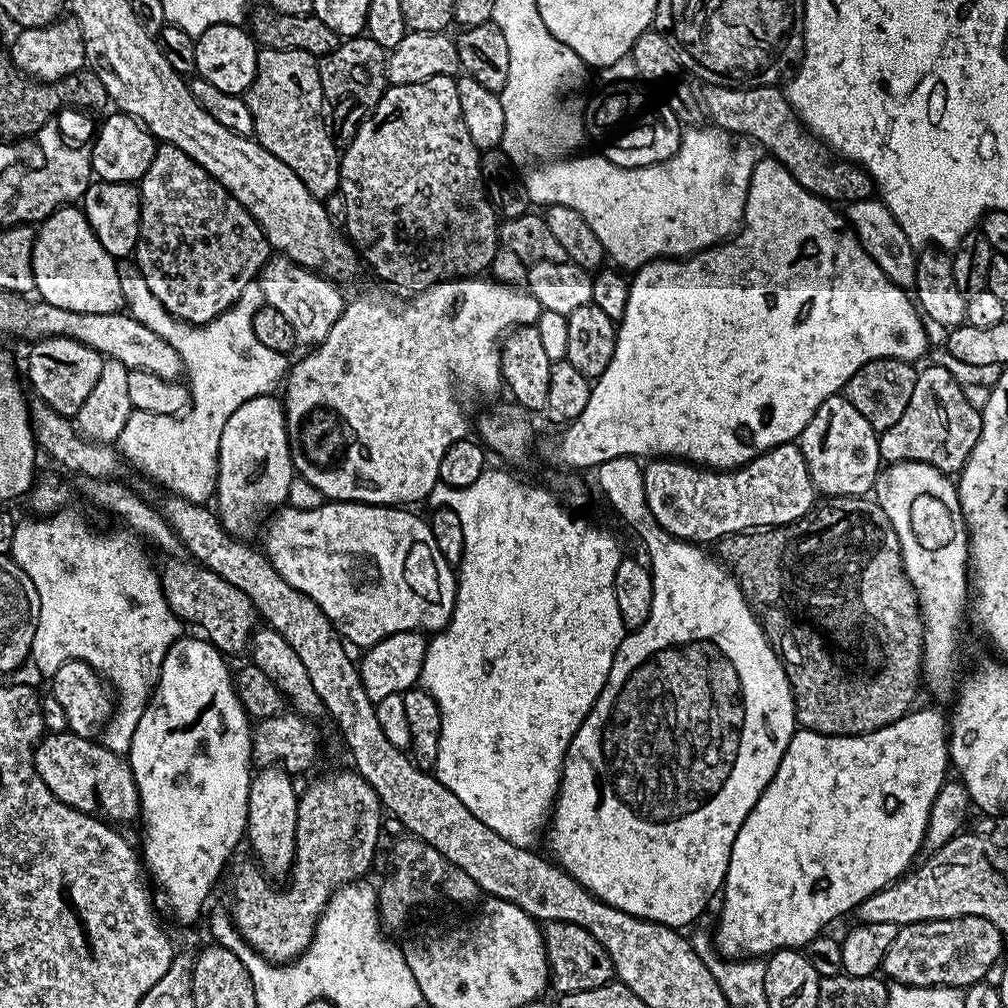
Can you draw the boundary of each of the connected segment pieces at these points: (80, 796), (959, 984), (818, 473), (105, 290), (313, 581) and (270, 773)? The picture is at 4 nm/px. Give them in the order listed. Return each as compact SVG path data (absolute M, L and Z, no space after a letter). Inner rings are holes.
M50 732L36 745L32 761L46 782L48 792L66 806L105 822L135 821L140 815L140 795L123 755L111 752L104 743L73 732Z
M959 916L958 918L946 918L945 920L927 920L926 922L918 922L917 924L901 924L897 927L894 942L890 942L890 950L886 950L886 958L882 965L883 975L889 976L889 981L897 984L908 984L911 988L958 988L966 990L972 984L981 983L983 972L988 972L1000 960L1000 955L1004 952L1005 933L998 930L998 926L994 926L994 922L990 922L986 918L978 918L977 916Z
M837 394L828 396L810 418L798 438L798 447L806 458L812 485L817 493L829 496L867 497L876 487L876 478L882 471L880 438L870 422L850 406L850 402Z
M76 206L57 208L44 220L39 221L35 229L33 242L32 266L35 295L43 303L50 306L62 306L62 310L78 310L82 314L110 314L124 308L122 298L122 282L116 269L117 257L106 254L102 250L102 242L90 230L90 222L86 222L83 211Z
M322 502L317 508L293 508L291 506L281 507L271 513L272 521L264 532L264 544L262 551L268 557L269 562L278 570L294 590L310 597L317 606L330 618L337 632L349 645L357 644L360 650L377 644L382 638L386 638L395 632L419 632L423 630L428 634L435 634L448 626L448 619L456 605L456 585L458 583L457 573L453 565L446 562L442 550L438 550L438 542L434 542L431 523L420 516L415 516L412 510L404 506L385 506L383 504L353 504L351 502Z
M283 767L260 768L253 775L248 795L248 831L246 844L256 855L255 863L269 877L287 877L296 860L296 827L298 826L298 788L292 785L293 777Z

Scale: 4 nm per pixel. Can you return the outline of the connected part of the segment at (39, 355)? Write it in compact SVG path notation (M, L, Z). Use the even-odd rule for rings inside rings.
M46 336L29 348L32 349L28 352L28 380L36 391L35 399L62 416L75 418L78 410L82 410L82 402L90 398L98 374L102 374L105 357L90 346L65 336Z

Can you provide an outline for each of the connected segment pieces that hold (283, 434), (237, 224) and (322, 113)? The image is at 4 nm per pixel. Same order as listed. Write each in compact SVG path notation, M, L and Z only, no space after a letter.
M269 394L238 406L238 410L234 410L234 414L230 414L230 418L222 423L222 442L218 454L214 493L214 511L220 518L220 525L231 536L247 537L247 532L256 524L255 516L259 508L276 510L287 501L292 479L294 479L294 469L288 445L288 423L284 417L283 403L275 395Z
M161 143L157 147L154 162L150 162L150 170L146 170L144 177L138 181L138 187L140 189L140 237L134 253L136 271L142 278L146 278L146 286L150 286L150 294L154 294L154 298L158 298L158 302L162 302L162 306L166 306L170 314L174 314L180 320L185 320L187 324L209 324L238 299L242 290L246 290L246 286L254 283L263 272L265 264L268 263L270 245L264 237L264 231L260 229L260 223L233 196L228 195L226 189L207 170L198 166L198 162L191 160L185 152L178 150L178 146L173 144Z
M261 47L256 53L254 82L246 93L252 115L254 138L274 158L286 162L298 178L321 198L335 193L340 187L340 158L337 141L326 127L326 109L320 65L317 57L306 50L278 50Z

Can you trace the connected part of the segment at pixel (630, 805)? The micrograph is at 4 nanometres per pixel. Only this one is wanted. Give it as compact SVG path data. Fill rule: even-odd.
M619 456L618 458L610 458L610 462L602 462L599 468L595 469L594 476L596 476L596 484L600 487L602 495L608 499L608 504L629 524L630 527L636 531L636 536L642 543L648 547L648 556L646 555L647 563L650 565L652 573L652 581L654 582L654 598L650 606L650 618L646 618L646 622L642 622L640 628L631 629L617 643L616 657L614 662L608 666L608 677L606 678L606 686L600 688L600 697L594 702L594 706L590 710L590 714L582 722L582 726L574 734L574 738L568 747L568 753L564 756L564 771L560 774L560 789L556 791L556 803L552 805L552 815L550 823L546 828L546 837L548 836L548 848L551 859L555 861L559 867L563 868L565 872L574 877L584 889L592 892L602 902L606 902L610 906L614 906L618 910L622 910L631 916L637 916L643 920L652 920L656 924L664 924L668 928L677 930L687 929L687 924L692 924L704 912L704 907L708 904L708 899L712 895L719 893L724 886L724 879L726 878L726 870L730 862L730 850L734 846L734 838L738 834L738 830L742 826L742 822L746 822L746 818L750 814L750 810L758 802L758 798L766 790L766 786L770 782L770 778L774 778L774 774L778 770L778 762L782 762L782 758L786 754L786 746L790 746L790 738L796 731L798 725L796 723L796 703L792 697L792 687L788 681L788 675L784 669L784 664L780 661L775 650L768 645L766 634L762 630L762 626L756 620L756 615L752 613L752 607L746 602L746 598L742 594L742 590L738 586L738 582L732 576L731 572L724 567L723 563L715 555L709 554L707 556L705 549L701 545L691 540L678 540L675 536L671 536L666 530L662 530L662 526L658 526L658 522L654 518L654 514L650 514L650 506L646 506L646 494L644 493L644 469L641 461L635 456Z

